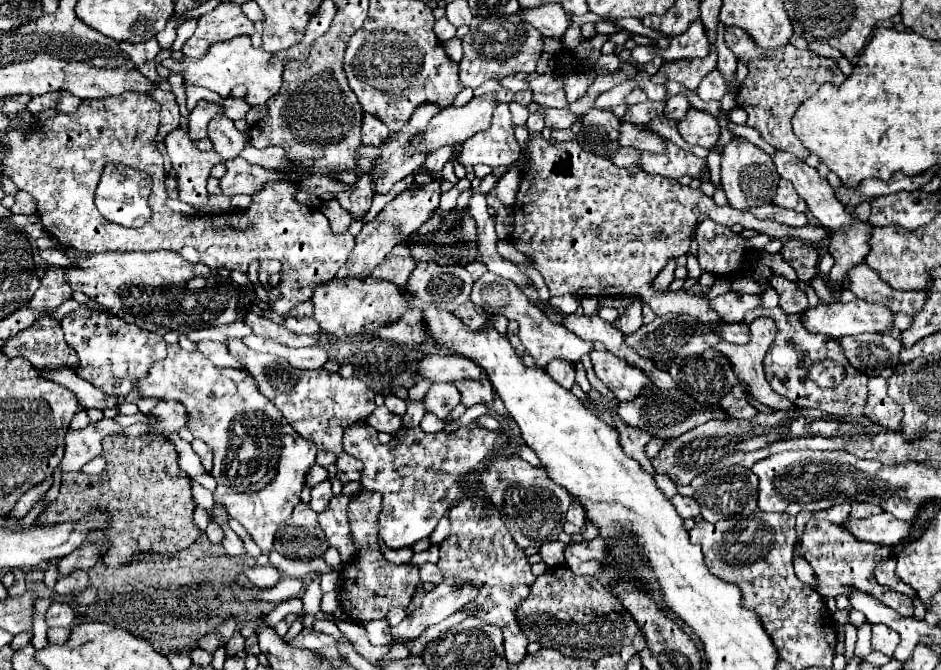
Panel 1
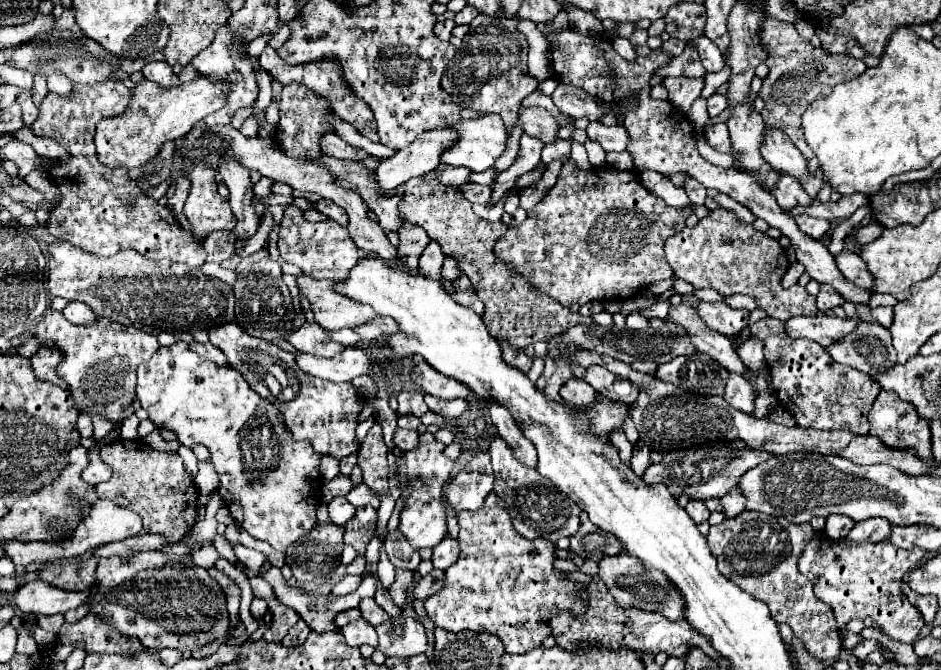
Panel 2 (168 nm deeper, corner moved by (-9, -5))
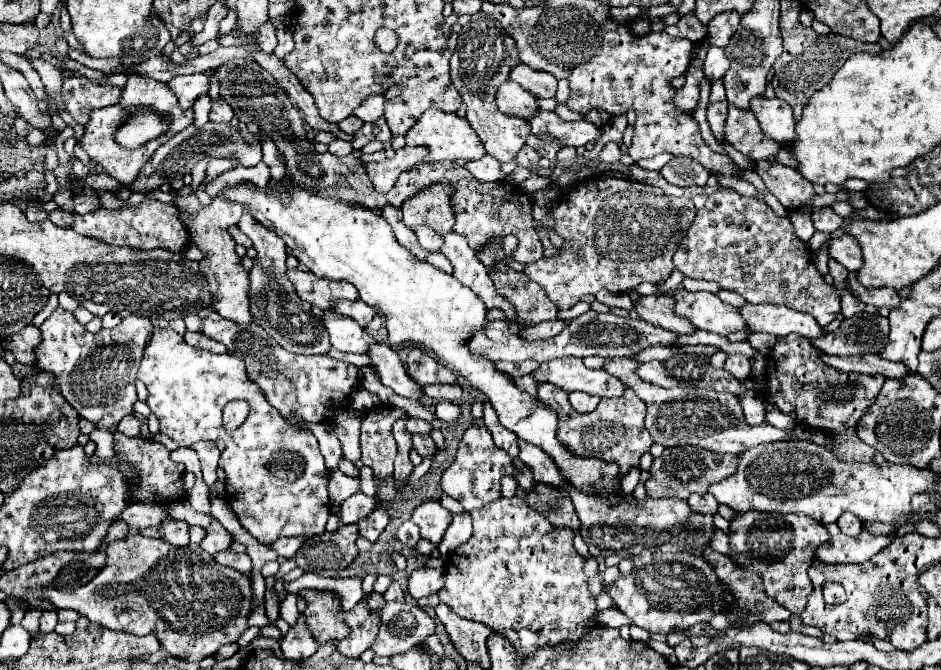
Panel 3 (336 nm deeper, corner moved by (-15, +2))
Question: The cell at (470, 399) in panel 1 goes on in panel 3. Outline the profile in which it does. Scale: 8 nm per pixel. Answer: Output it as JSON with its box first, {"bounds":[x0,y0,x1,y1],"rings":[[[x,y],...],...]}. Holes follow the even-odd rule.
{"bounds":[517,440,567,488],"rings":[[[517,440],[517,444],[521,448],[519,458],[529,466],[535,480],[551,484],[551,486],[567,488],[567,484],[563,484],[563,480],[559,480],[559,472],[555,472],[555,464],[551,464],[551,458],[539,446],[531,446],[525,440]]]}

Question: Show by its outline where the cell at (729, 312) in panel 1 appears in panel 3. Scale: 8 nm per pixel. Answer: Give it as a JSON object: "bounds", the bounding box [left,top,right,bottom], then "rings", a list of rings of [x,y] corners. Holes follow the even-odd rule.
{"bounds":[675,290,747,336],"rings":[[[679,290],[675,300],[675,312],[687,316],[699,330],[729,336],[731,332],[747,328],[739,308],[725,304],[717,294]]]}

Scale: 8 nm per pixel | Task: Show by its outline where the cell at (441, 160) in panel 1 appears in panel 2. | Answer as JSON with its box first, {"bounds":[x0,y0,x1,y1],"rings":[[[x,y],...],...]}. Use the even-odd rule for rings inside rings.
{"bounds":[437,165,471,187],"rings":[[[441,165],[437,171],[439,171],[437,179],[441,179],[447,185],[453,185],[453,187],[461,187],[461,185],[469,183],[469,175],[471,175],[465,167],[463,169],[449,169],[447,165]]]}

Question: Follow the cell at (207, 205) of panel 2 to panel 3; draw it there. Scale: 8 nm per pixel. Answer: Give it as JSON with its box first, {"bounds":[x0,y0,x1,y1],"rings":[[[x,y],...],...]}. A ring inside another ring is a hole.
{"bounds":[183,194,251,322],"rings":[[[223,194],[215,196],[209,206],[201,208],[195,214],[183,212],[185,218],[185,228],[191,236],[191,242],[197,244],[197,248],[203,252],[203,260],[199,262],[201,272],[209,280],[209,290],[213,294],[213,308],[235,322],[251,322],[251,312],[249,312],[249,300],[247,300],[247,270],[241,266],[241,258],[235,252],[235,242],[229,236],[227,228],[235,226],[243,214],[241,204],[229,202]]]}

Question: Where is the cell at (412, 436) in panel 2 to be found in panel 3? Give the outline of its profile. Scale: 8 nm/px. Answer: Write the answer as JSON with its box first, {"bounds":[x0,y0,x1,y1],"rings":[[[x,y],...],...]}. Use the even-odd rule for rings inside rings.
{"bounds":[413,434,435,456],"rings":[[[413,434],[413,450],[419,456],[427,456],[435,452],[435,442],[431,440],[429,434]]]}

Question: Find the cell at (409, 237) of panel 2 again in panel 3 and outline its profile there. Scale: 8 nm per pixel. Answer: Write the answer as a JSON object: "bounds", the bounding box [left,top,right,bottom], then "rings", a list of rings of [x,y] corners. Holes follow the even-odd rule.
{"bounds":[403,186,455,236],"rings":[[[435,186],[427,192],[417,194],[413,200],[405,202],[403,220],[405,226],[411,230],[413,226],[429,226],[439,236],[451,232],[455,214],[451,212],[451,204],[449,204],[449,188]]]}

